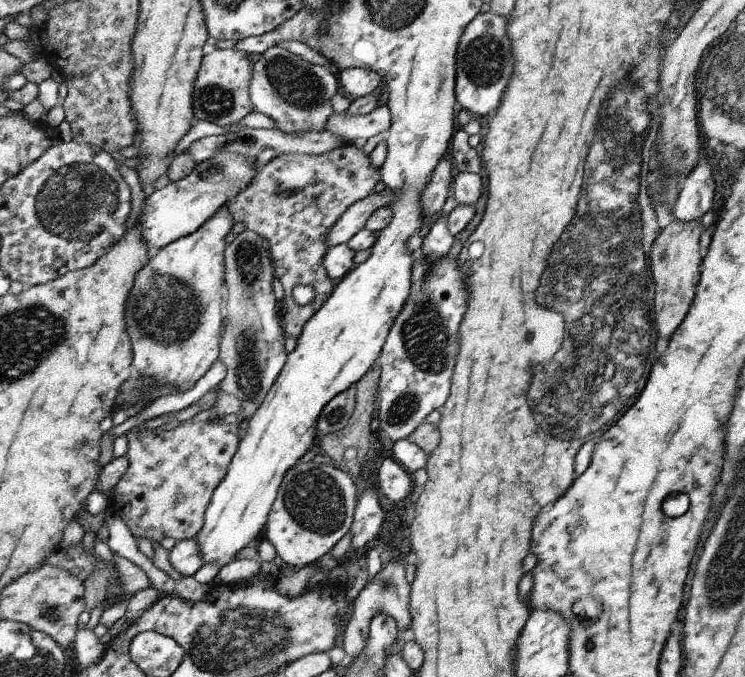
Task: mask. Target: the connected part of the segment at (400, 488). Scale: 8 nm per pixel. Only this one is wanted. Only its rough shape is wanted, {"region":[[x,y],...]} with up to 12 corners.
{"region":[[392,458],[378,467],[378,487],[391,504],[413,490],[413,476]]}

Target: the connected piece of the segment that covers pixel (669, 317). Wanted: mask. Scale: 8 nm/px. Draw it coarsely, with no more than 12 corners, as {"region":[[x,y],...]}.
{"region":[[702,219],[652,244],[655,329],[670,340],[700,282]]}

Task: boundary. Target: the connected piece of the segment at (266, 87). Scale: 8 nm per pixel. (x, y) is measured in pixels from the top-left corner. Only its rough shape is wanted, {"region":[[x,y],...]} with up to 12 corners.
{"region":[[273,46],[250,100],[284,134],[324,131],[333,67]]}

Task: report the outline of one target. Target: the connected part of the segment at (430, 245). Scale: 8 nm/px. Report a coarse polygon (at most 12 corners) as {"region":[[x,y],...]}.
{"region":[[442,213],[423,238],[420,253],[430,264],[444,258],[454,236]]}

